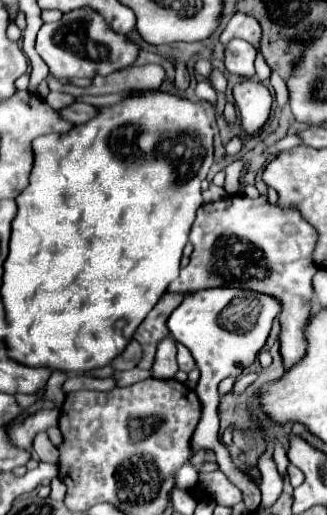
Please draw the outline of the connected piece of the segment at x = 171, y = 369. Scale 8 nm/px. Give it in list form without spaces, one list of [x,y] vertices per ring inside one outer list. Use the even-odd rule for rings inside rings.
[[[167,335],[159,345],[157,345],[157,355],[155,355],[155,363],[153,363],[153,373],[157,379],[171,379],[177,373],[177,361],[175,361],[175,339],[171,335]]]

